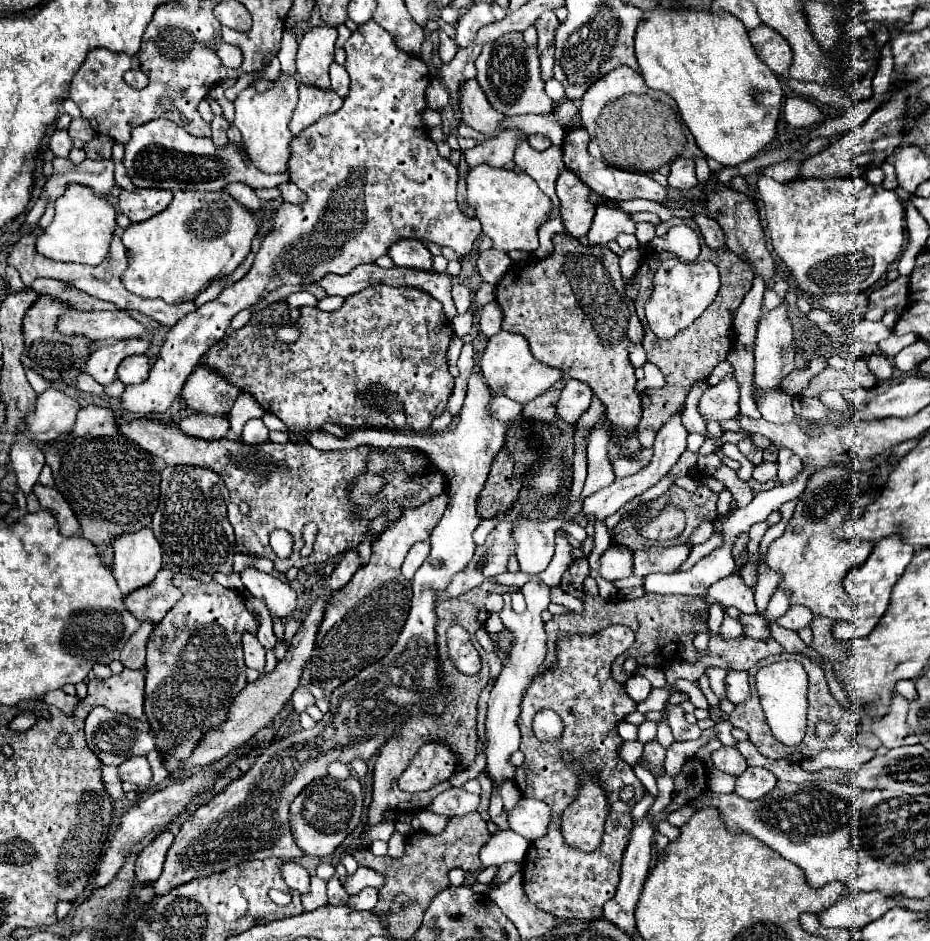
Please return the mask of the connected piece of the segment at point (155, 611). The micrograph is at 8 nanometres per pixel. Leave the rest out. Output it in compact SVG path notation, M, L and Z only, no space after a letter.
M160 569L154 583L130 593L124 599L124 605L140 623L148 621L156 625L176 605L178 599L180 591L172 585L172 573L168 569Z

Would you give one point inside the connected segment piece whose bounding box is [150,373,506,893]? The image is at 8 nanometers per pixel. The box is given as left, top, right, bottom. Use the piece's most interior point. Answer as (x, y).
(249, 820)

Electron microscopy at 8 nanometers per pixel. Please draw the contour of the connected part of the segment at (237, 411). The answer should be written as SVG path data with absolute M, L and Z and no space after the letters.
M240 393L238 395L238 399L236 399L236 403L234 403L234 407L232 407L232 411L230 411L230 427L232 427L232 431L240 437L240 433L242 433L242 427L244 427L244 423L248 421L248 419L252 419L252 417L256 417L256 415L264 415L264 411L258 411L256 409L258 407L258 403L254 403L254 399L250 399L250 395L246 395L246 393Z

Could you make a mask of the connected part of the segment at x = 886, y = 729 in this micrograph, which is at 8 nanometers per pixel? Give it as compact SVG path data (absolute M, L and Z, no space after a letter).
M894 695L890 703L890 713L882 719L870 723L870 731L882 741L884 747L900 747L902 741L910 735L910 727L906 725L908 701L900 695Z

